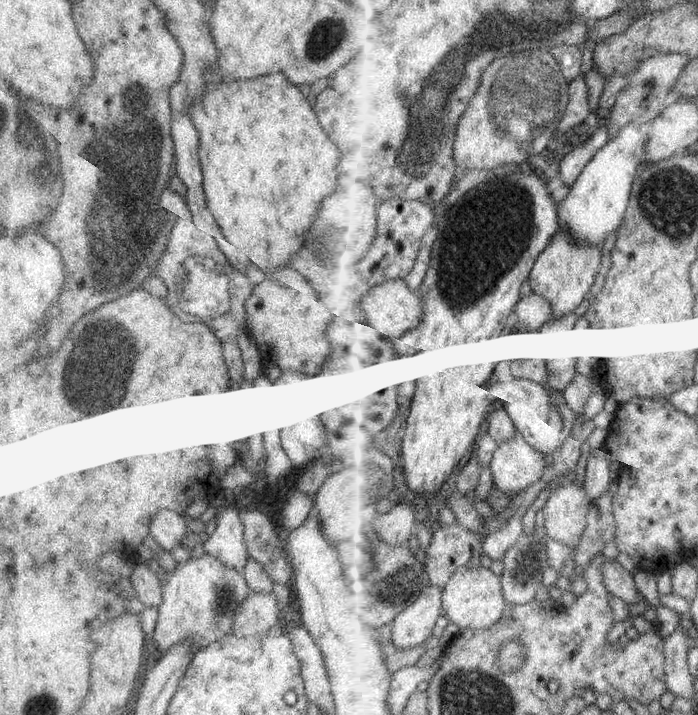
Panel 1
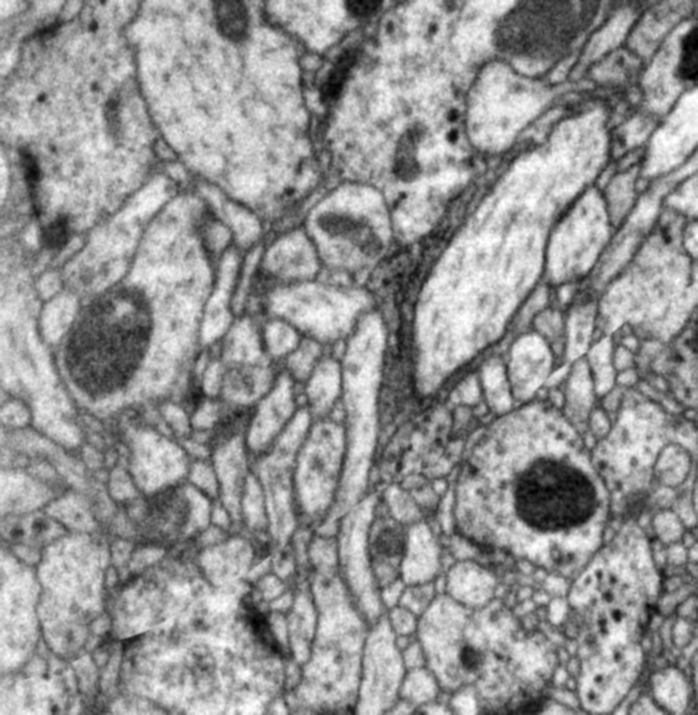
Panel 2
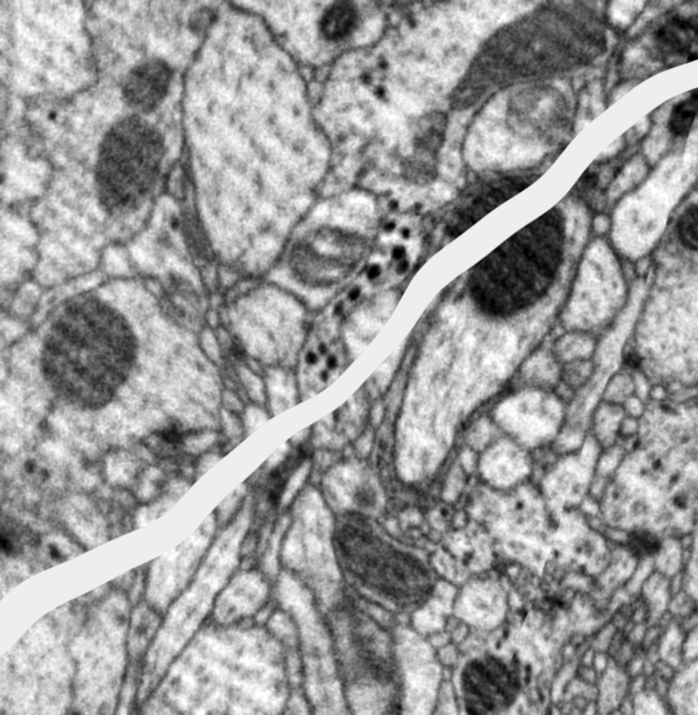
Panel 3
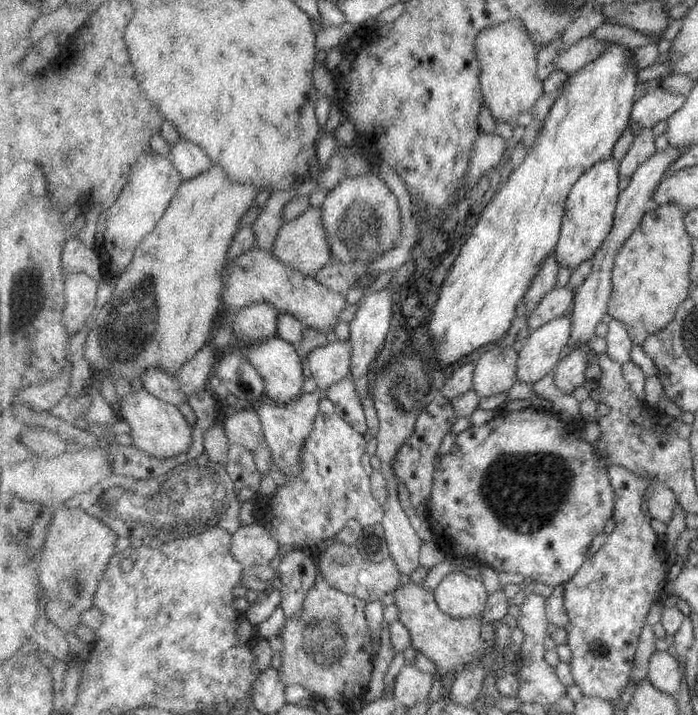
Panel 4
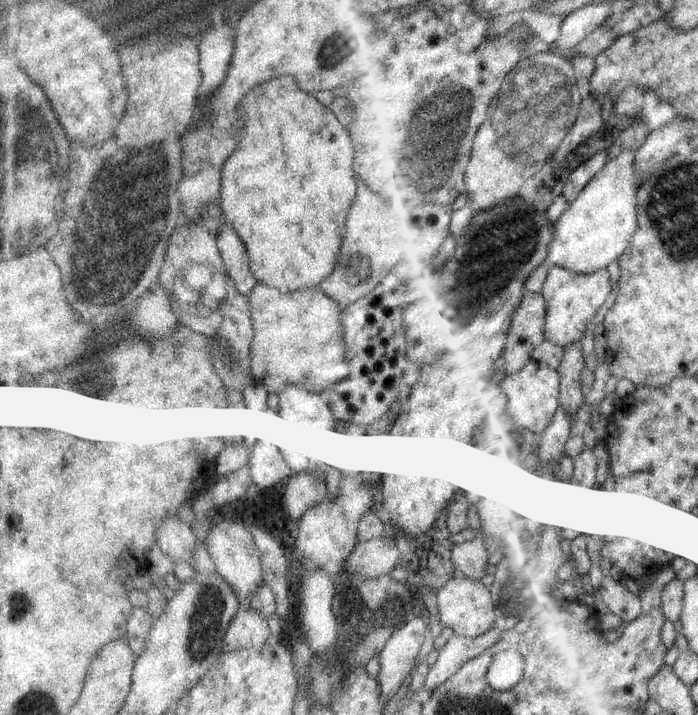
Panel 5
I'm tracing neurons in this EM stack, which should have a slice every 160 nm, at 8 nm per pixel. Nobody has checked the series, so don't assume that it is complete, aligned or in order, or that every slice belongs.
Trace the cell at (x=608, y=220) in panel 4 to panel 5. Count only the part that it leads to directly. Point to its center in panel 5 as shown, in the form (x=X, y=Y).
(x=573, y=299)

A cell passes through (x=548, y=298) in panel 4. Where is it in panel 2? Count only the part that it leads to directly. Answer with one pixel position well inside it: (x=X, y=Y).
(x=552, y=321)

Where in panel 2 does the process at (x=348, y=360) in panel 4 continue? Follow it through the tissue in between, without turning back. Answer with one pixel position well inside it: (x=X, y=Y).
(x=325, y=387)

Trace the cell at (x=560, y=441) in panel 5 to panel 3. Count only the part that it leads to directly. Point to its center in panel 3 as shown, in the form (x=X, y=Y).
(x=615, y=345)

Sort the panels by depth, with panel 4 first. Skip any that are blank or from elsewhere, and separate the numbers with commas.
4, 2, 3, 1, 5

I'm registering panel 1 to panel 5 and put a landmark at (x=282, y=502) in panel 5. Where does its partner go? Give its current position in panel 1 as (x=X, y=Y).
(x=296, y=509)

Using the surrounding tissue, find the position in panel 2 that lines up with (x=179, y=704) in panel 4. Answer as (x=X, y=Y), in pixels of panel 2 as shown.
(x=189, y=709)

